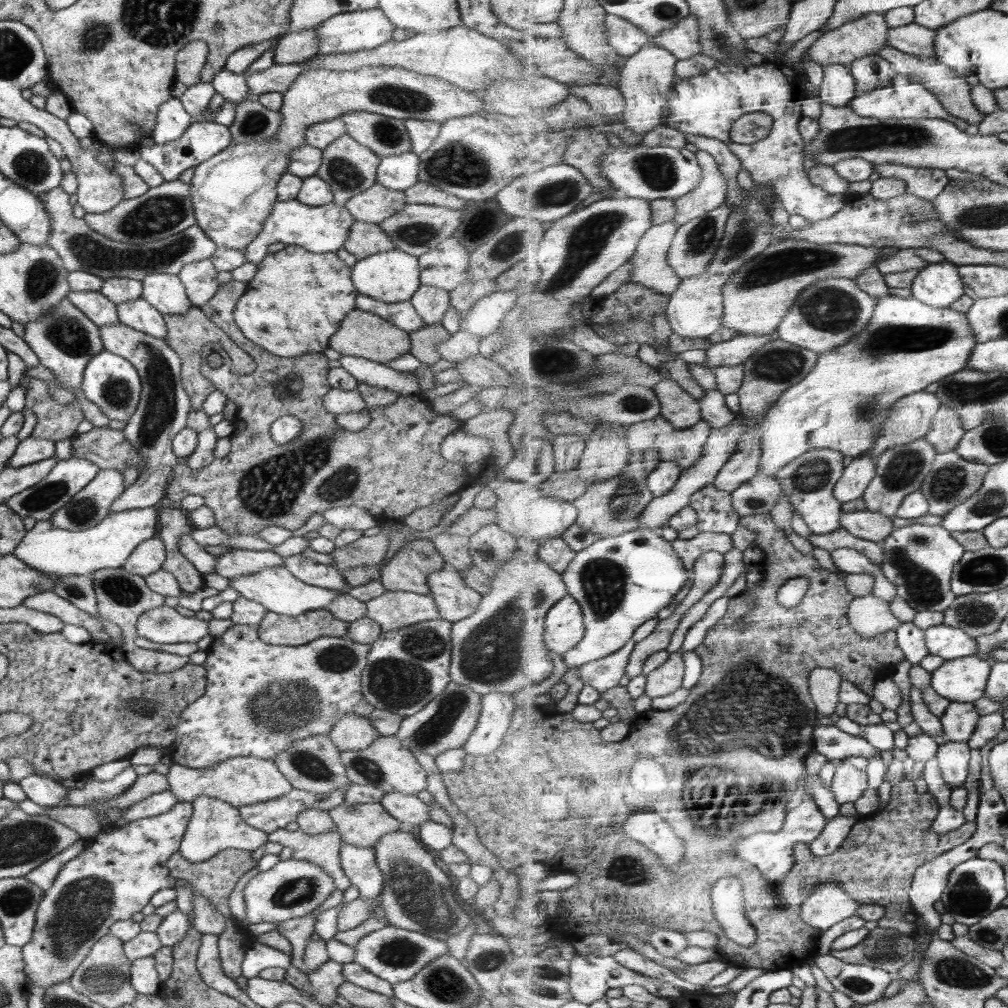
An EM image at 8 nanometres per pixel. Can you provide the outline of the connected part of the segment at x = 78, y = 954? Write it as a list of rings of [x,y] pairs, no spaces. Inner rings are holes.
[[[178,801],[165,814],[132,821],[126,826],[113,826],[106,830],[101,828],[86,840],[82,852],[62,866],[37,908],[32,939],[22,947],[27,982],[38,983],[46,990],[46,987],[58,981],[68,980],[88,956],[92,946],[109,933],[116,921],[128,920],[133,914],[142,912],[154,894],[174,886],[175,879],[170,876],[167,868],[168,860],[172,854],[178,853],[192,814],[192,803]]]

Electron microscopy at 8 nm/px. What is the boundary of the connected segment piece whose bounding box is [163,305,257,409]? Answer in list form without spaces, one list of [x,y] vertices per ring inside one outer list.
[[[190,305],[190,309],[184,314],[163,315],[163,320],[167,329],[165,341],[177,353],[181,361],[181,382],[184,391],[190,398],[191,409],[202,409],[204,400],[206,400],[210,390],[213,390],[207,378],[200,371],[201,349],[204,346],[214,344],[222,347],[231,359],[231,372],[235,375],[247,375],[257,368],[256,362],[240,346],[237,346],[222,328],[215,326],[214,322],[207,318],[206,313],[199,306]]]

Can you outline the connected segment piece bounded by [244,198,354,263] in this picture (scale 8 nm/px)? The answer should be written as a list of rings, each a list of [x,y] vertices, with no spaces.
[[[297,198],[288,201],[277,200],[257,241],[245,248],[246,260],[254,263],[262,262],[262,258],[268,254],[268,246],[276,242],[296,245],[311,253],[336,253],[339,248],[343,248],[352,223],[354,218],[346,210],[345,205],[336,204],[334,201],[322,206],[308,206]]]

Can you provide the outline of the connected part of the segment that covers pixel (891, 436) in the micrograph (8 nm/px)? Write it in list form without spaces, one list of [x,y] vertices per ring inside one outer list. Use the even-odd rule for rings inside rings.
[[[923,391],[905,397],[892,410],[876,446],[868,454],[878,462],[886,450],[926,437],[932,431],[934,419],[942,406],[941,399],[932,392]]]

